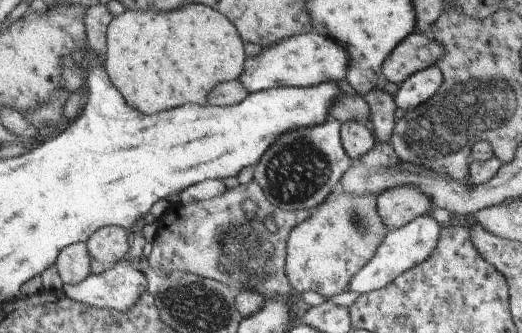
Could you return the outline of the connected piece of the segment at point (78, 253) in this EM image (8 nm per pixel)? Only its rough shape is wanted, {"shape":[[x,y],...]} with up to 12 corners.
{"shape":[[86,242],[62,250],[56,262],[63,283],[80,283],[91,274]]}

